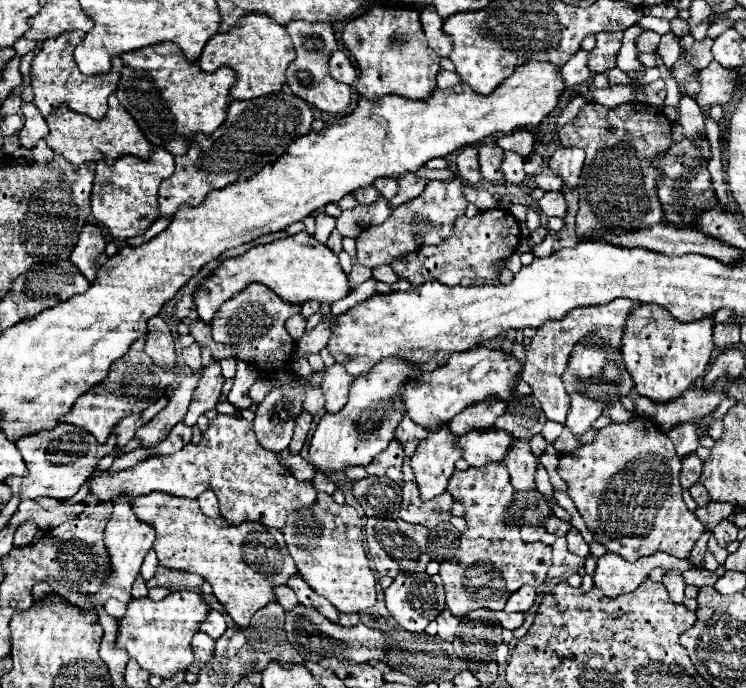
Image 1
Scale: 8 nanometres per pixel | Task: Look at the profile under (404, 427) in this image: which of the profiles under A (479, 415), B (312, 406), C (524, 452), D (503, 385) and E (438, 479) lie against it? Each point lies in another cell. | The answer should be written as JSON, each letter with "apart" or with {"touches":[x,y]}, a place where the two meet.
{"A":"apart","B":"apart","C":"apart","D":{"touches":[417,423]},"E":{"touches":[419,444]}}

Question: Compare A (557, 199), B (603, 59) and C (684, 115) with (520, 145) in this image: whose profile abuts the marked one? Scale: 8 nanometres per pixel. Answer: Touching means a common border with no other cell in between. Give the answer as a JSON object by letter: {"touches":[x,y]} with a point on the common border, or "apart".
{"A":"apart","B":"apart","C":"apart"}

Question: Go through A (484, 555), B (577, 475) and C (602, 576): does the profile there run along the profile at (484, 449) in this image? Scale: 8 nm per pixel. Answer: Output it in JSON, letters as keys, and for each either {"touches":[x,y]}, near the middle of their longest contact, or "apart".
{"A":{"touches":[486,463]},"B":"apart","C":"apart"}

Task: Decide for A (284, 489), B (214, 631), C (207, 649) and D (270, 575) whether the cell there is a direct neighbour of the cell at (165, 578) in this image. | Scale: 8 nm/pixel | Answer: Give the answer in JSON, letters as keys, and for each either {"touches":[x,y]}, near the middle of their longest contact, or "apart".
{"A":"apart","B":"apart","C":"apart","D":{"touches":[184,570]}}

